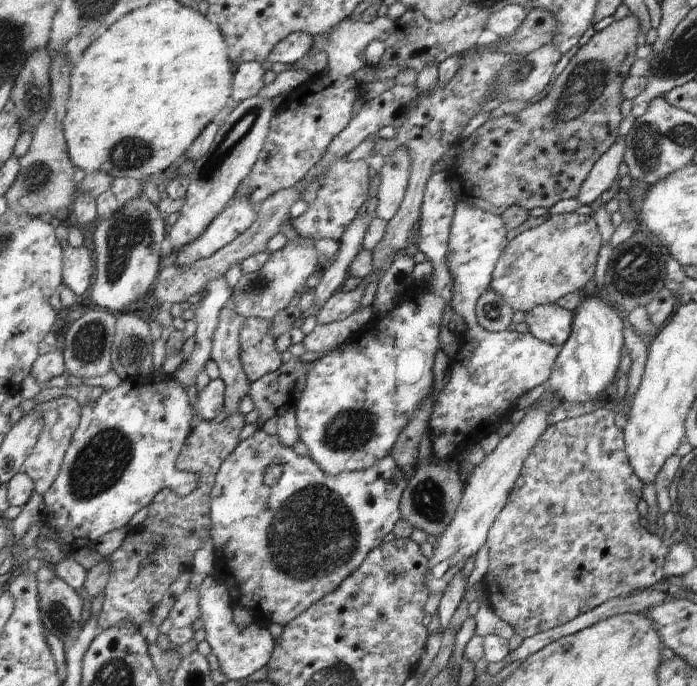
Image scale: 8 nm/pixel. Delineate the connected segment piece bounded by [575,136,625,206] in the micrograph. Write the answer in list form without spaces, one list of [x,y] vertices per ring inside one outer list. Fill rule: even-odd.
[[[617,138],[609,150],[599,158],[599,162],[591,168],[591,174],[581,182],[579,192],[575,196],[579,206],[591,206],[603,192],[611,188],[613,182],[619,182],[619,164],[623,162],[625,152],[625,138]]]

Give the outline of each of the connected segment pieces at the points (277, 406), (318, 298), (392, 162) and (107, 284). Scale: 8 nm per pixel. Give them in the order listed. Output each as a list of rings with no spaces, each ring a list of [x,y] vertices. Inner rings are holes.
[[[293,358],[277,372],[271,372],[251,384],[249,396],[253,398],[255,408],[261,412],[257,420],[257,430],[263,430],[269,420],[279,420],[289,408],[297,410],[297,402],[303,396],[309,370],[311,362],[305,364]]]
[[[363,212],[361,216],[357,216],[357,218],[349,224],[347,232],[343,232],[343,236],[341,236],[341,240],[339,240],[339,246],[341,246],[341,248],[339,248],[339,252],[335,254],[335,258],[325,266],[325,270],[323,270],[323,280],[321,280],[319,288],[315,288],[315,304],[317,304],[321,310],[323,310],[325,302],[327,302],[333,294],[341,292],[343,284],[345,284],[347,278],[351,276],[351,274],[349,274],[349,268],[351,268],[351,264],[355,262],[357,254],[365,250],[365,236],[367,236],[369,226],[371,226],[371,222],[373,222],[375,218],[377,218],[377,216],[373,216],[373,218],[369,220],[367,212]]]
[[[395,150],[393,156],[385,158],[383,168],[379,170],[381,176],[381,188],[379,188],[379,204],[377,204],[377,216],[385,222],[391,222],[407,196],[409,182],[411,182],[411,156],[407,150]]]
[[[147,196],[129,200],[113,216],[105,218],[93,230],[95,254],[97,254],[97,278],[93,284],[93,302],[99,310],[119,314],[131,302],[139,302],[145,294],[151,294],[159,280],[161,244],[169,236],[169,228],[157,208]]]

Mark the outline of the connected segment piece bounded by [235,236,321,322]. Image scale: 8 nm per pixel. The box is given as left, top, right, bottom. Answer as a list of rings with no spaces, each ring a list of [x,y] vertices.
[[[301,238],[299,242],[289,242],[283,250],[271,254],[269,262],[253,274],[243,274],[239,284],[235,286],[235,310],[245,320],[259,318],[267,322],[275,322],[277,314],[283,312],[297,294],[303,294],[307,290],[307,278],[317,272],[319,260],[315,254],[315,242],[311,238]]]

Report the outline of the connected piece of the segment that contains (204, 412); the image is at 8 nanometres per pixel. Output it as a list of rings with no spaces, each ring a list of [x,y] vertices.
[[[211,380],[199,394],[197,400],[193,404],[195,414],[207,422],[213,422],[225,408],[227,404],[227,386],[225,382],[219,380]]]

